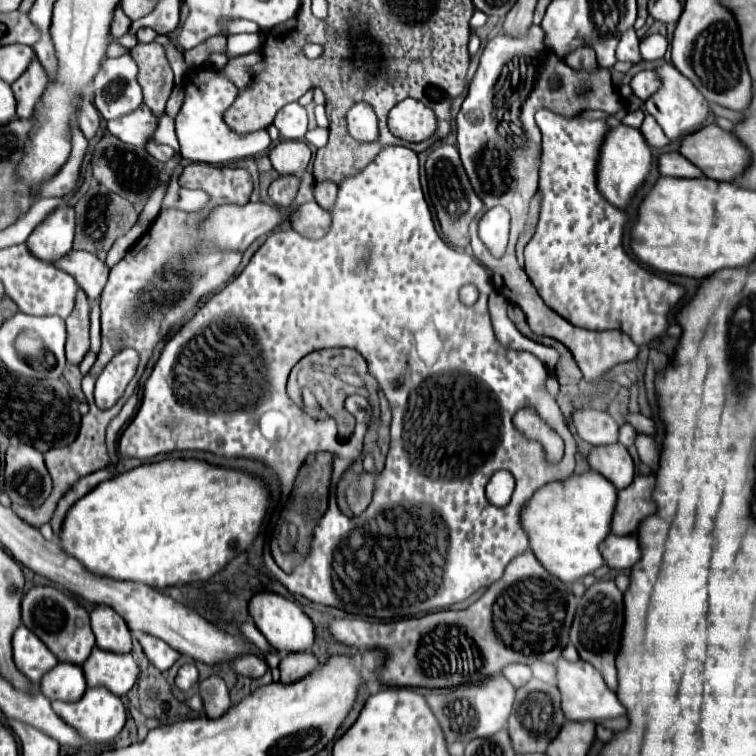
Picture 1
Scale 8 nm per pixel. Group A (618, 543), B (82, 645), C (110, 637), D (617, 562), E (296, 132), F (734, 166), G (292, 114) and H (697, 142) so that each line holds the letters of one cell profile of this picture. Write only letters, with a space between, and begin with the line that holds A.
A D
B
C
E G
F H

